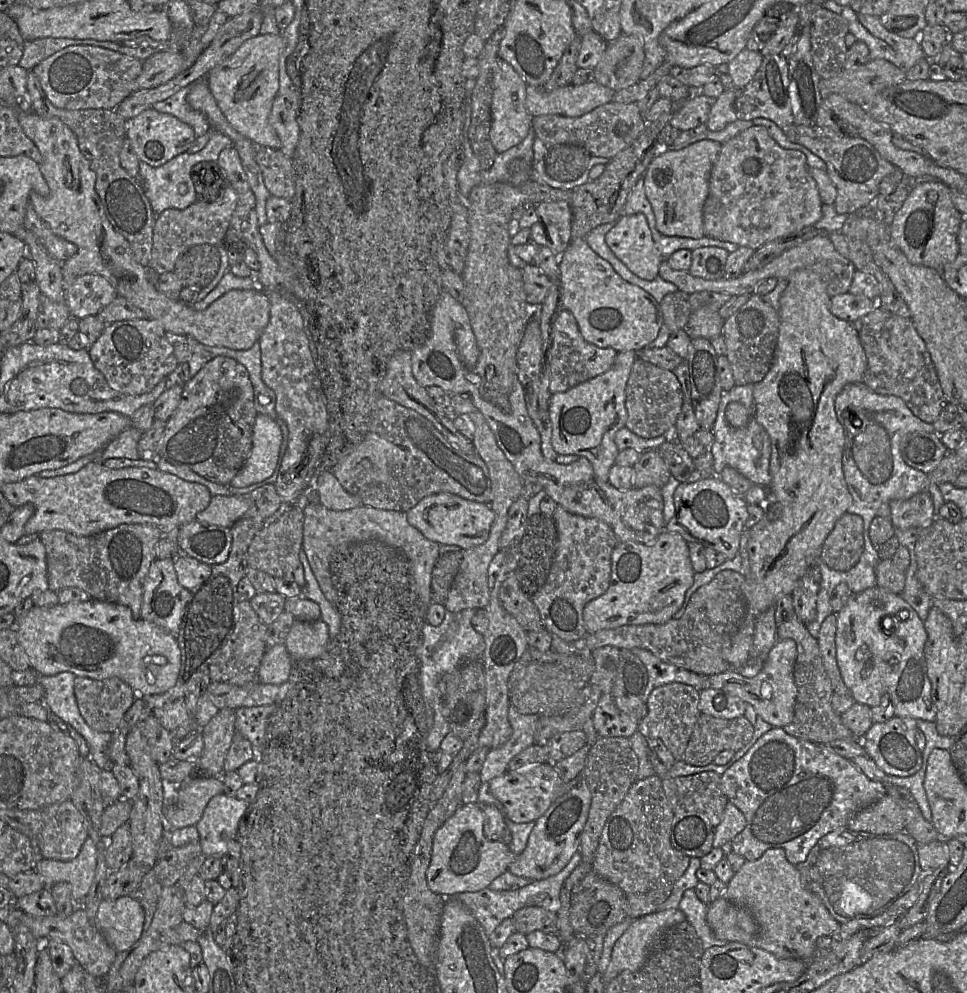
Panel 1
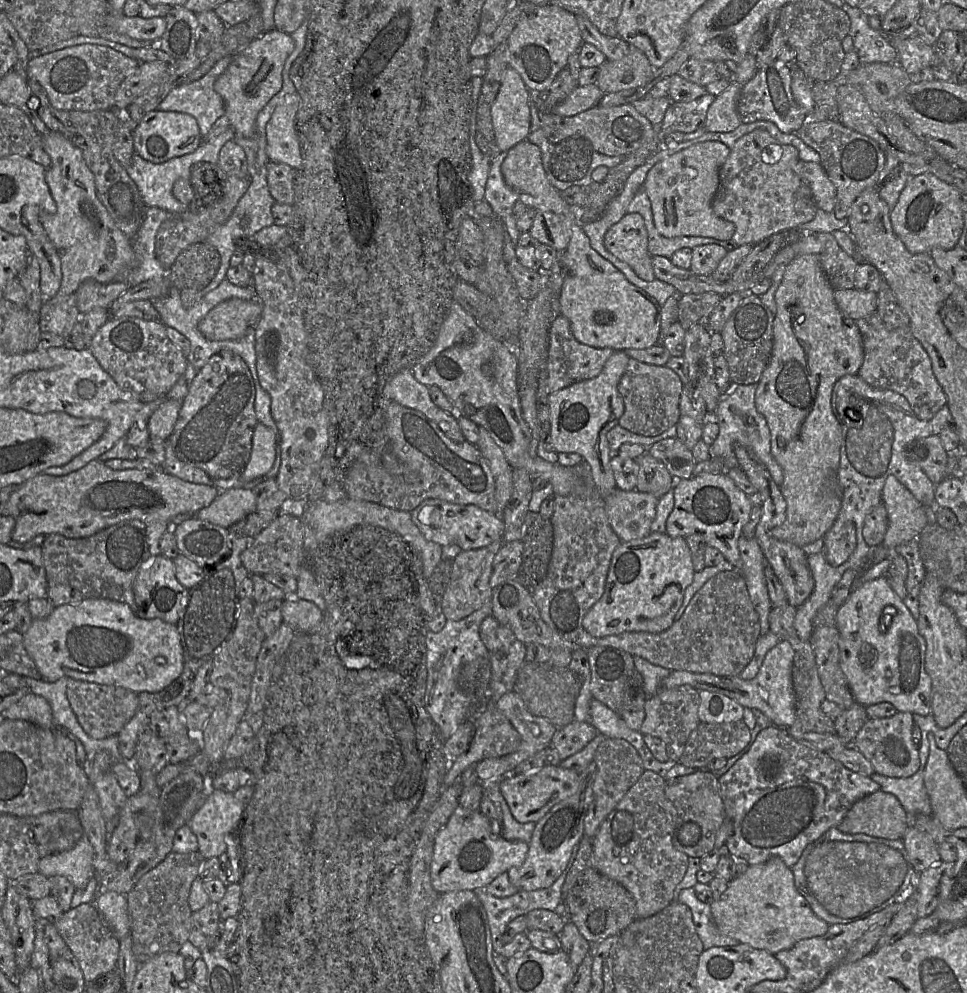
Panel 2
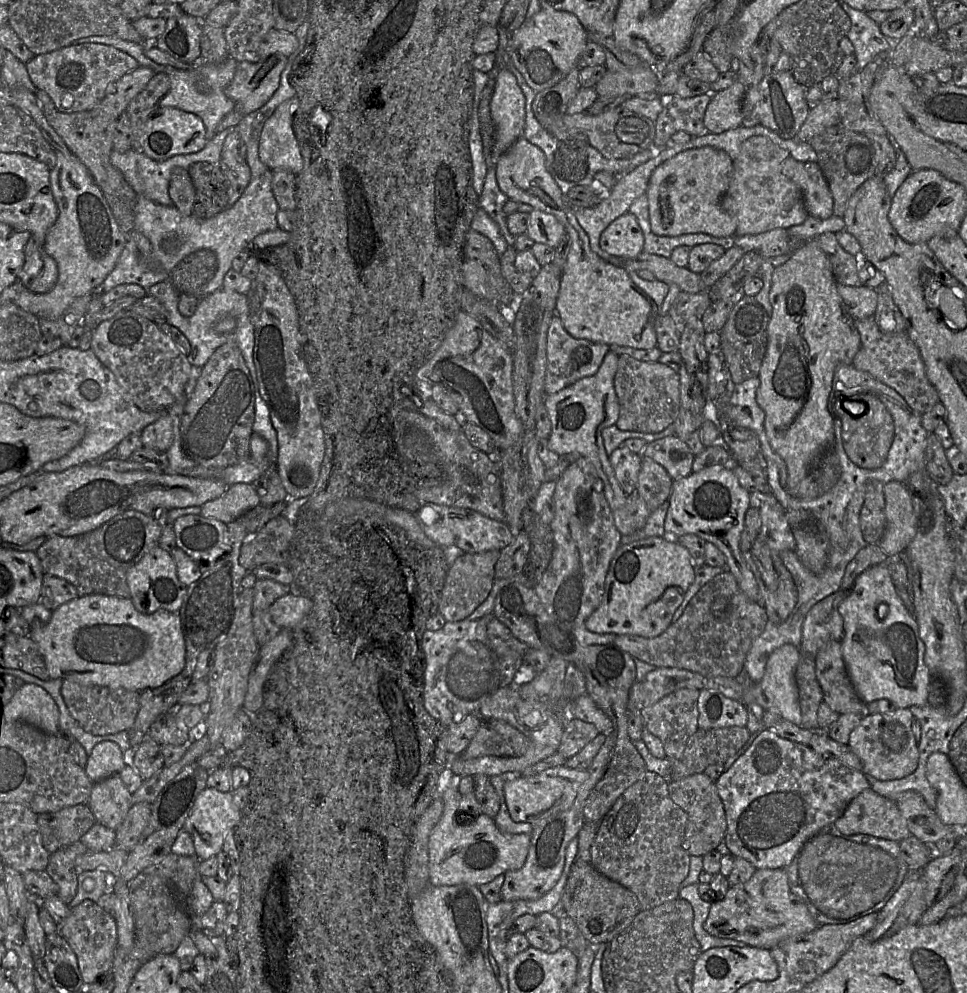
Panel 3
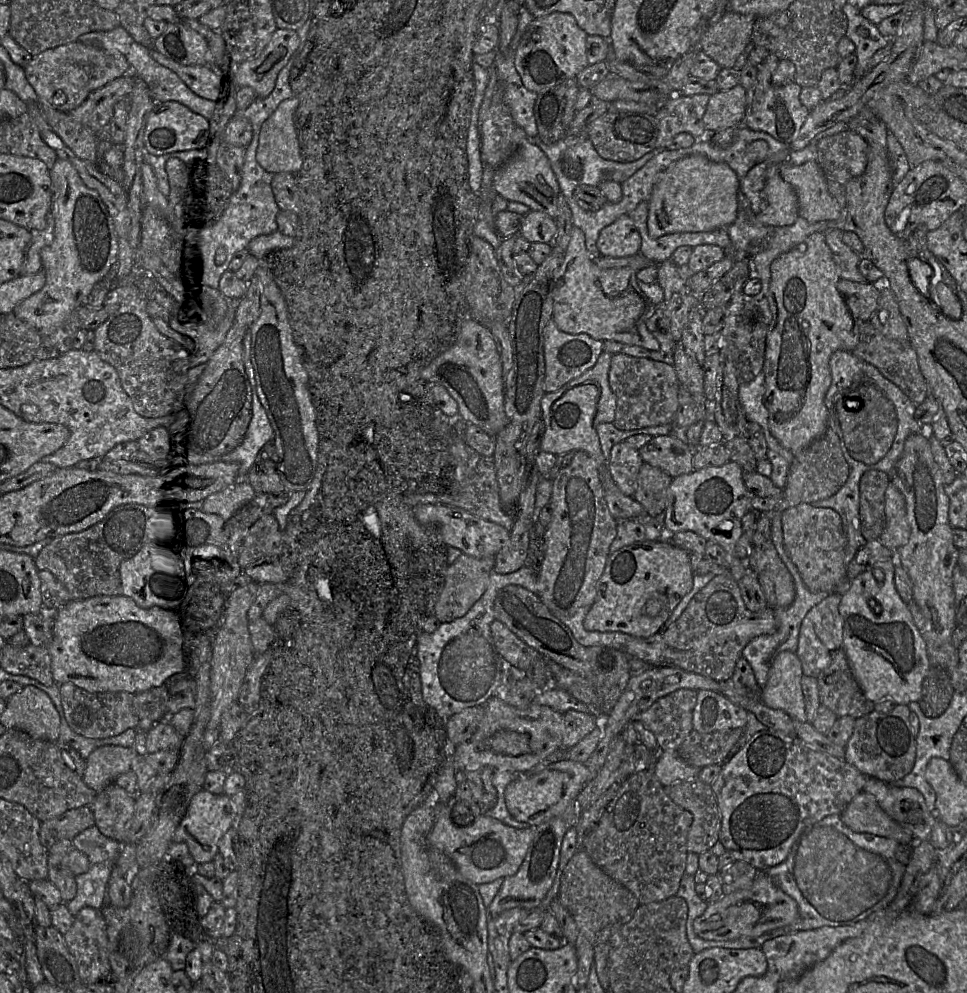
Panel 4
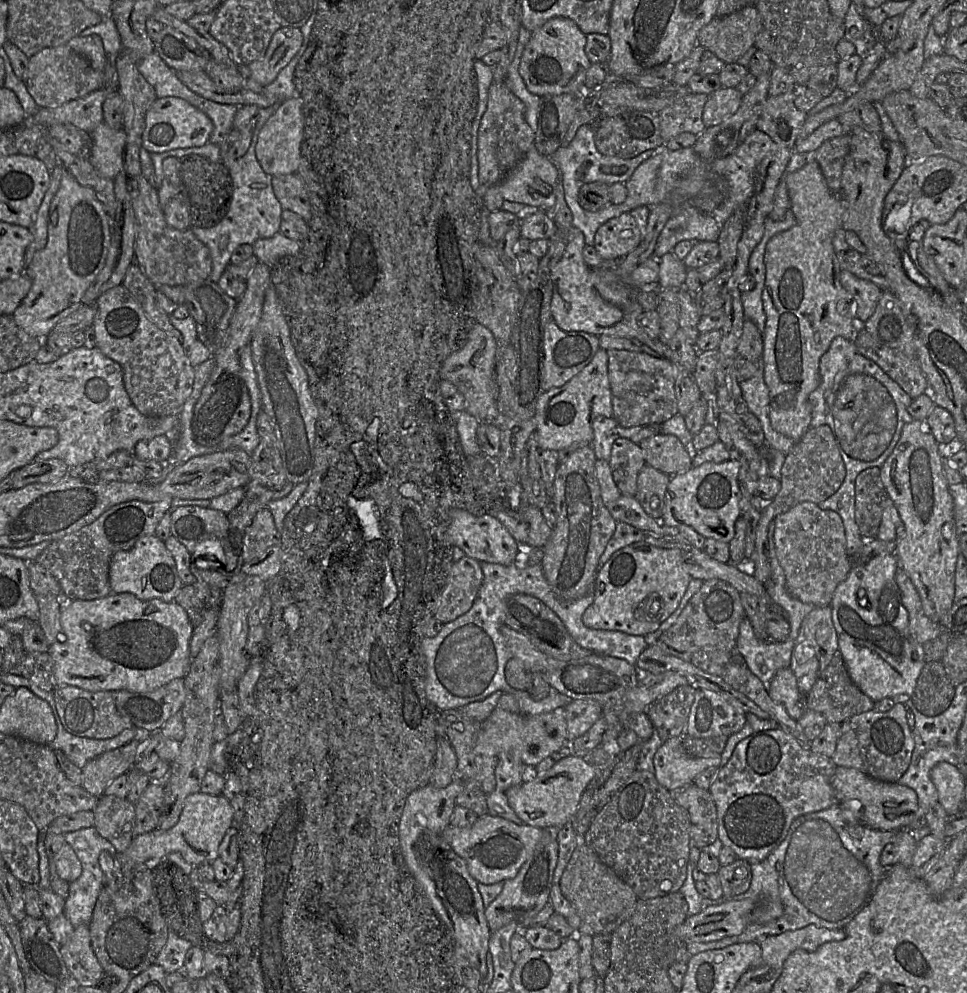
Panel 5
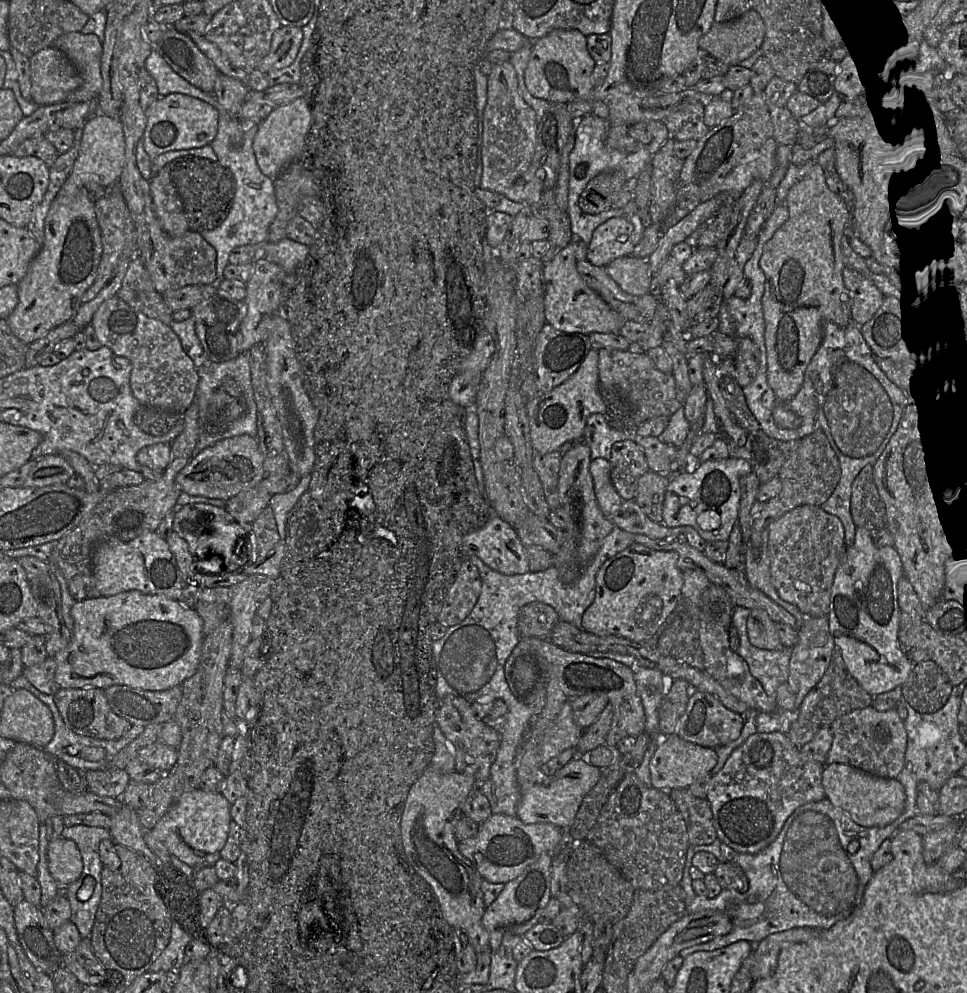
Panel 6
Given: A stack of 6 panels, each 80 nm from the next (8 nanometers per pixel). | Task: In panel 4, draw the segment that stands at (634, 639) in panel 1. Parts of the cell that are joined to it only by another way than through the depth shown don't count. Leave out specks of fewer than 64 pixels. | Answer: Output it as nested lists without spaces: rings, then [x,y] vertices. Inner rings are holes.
[[[731,574],[716,575],[691,599],[683,613],[670,627],[648,638],[633,637],[624,647],[630,658],[637,658],[653,667],[672,666],[696,673],[716,681],[730,681],[738,659],[744,647],[755,637],[770,635],[777,630],[777,623],[772,609],[752,612],[747,609],[739,587]]]

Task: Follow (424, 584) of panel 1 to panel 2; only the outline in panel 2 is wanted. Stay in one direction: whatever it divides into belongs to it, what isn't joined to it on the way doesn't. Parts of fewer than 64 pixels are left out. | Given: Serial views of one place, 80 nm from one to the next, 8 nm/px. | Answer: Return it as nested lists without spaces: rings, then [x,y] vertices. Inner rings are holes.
[[[346,498],[337,502],[327,502],[327,501],[320,499],[315,502],[307,503],[307,506],[304,512],[300,517],[300,522],[301,522],[301,526],[303,530],[304,562],[305,562],[305,553],[313,552],[315,548],[317,548],[329,536],[335,533],[343,532],[352,527],[355,527],[358,525],[364,525],[364,524],[379,526],[399,535],[419,555],[421,562],[422,562],[423,576],[426,579],[429,579],[431,577],[435,567],[442,560],[442,556],[441,556],[442,546],[440,546],[439,544],[435,542],[429,541],[424,537],[424,535],[421,533],[419,528],[414,524],[412,517],[411,517],[411,513],[391,509],[391,508],[388,508],[388,507],[385,507],[376,503],[363,501],[363,500],[353,500],[351,498]]]

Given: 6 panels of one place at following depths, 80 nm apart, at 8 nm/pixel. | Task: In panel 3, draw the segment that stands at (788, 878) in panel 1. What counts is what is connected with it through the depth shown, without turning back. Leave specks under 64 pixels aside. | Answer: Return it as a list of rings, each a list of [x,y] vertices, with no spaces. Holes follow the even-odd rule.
[[[776,868],[756,869],[748,881],[729,886],[723,899],[711,903],[703,927],[707,933],[718,938],[771,949],[784,939],[815,930],[819,924],[802,899],[791,891],[785,870]]]

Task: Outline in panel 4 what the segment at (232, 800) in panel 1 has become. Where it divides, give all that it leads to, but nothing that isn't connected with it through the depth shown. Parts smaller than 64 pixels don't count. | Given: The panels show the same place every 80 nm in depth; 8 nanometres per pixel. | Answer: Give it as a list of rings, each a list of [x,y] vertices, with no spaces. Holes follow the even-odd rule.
[[[201,790],[191,799],[184,818],[175,830],[173,842],[187,844],[194,864],[211,862],[219,852],[219,840],[230,828],[236,826],[236,830],[238,829],[240,818],[232,811],[229,796]]]

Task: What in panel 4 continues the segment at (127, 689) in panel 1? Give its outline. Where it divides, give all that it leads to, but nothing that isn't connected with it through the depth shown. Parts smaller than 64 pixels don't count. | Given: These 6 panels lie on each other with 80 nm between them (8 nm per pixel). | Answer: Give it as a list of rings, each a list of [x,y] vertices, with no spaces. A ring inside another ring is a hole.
[[[71,683],[59,684],[61,704],[69,727],[87,738],[104,739],[117,736],[129,728],[137,728],[139,717],[132,705],[134,694],[128,692],[88,692]]]

